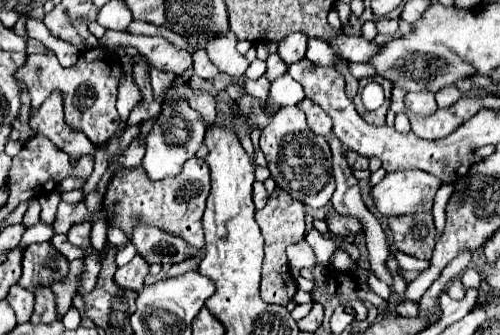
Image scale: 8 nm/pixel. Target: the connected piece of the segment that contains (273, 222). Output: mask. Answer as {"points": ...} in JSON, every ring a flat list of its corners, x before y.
{"points":[[275,187,273,195,269,197,267,205,255,213,255,219,261,227,261,233,265,237,265,261,263,261,263,277,261,277,261,299,265,303,275,303,275,305,287,305,295,291,297,283,289,271,287,263,287,253,285,247,291,243,299,243,305,239,305,221,303,221,303,203,297,199,291,199,287,191,281,187]]}

